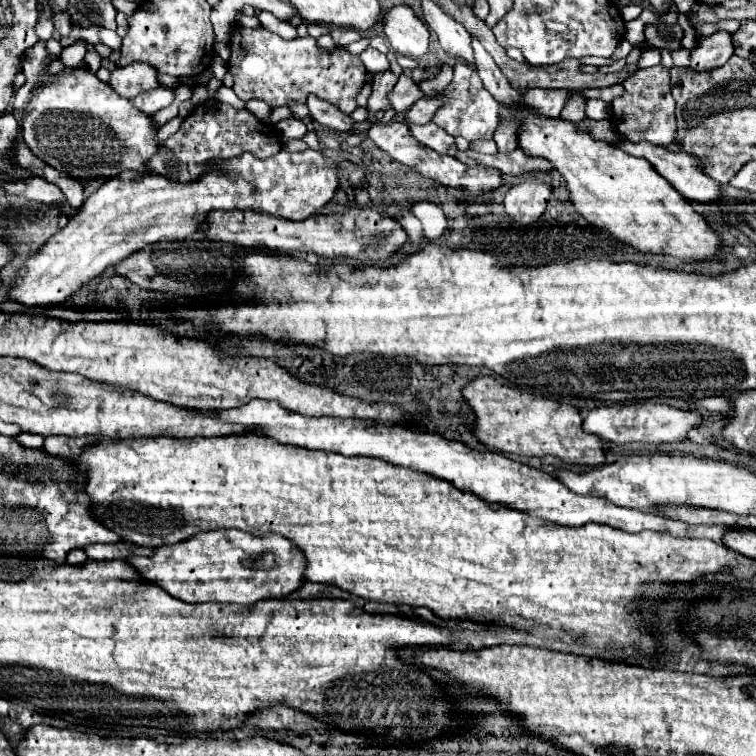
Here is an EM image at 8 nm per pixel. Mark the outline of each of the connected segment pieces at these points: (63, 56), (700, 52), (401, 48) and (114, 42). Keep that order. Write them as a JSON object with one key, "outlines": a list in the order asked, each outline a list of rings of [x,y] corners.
{"outlines":[[[[74,43],[74,45],[66,47],[66,49],[60,53],[58,61],[60,61],[66,69],[70,69],[70,67],[78,67],[78,65],[82,63],[84,55],[86,55],[86,43]]],[[[716,31],[710,37],[704,37],[696,49],[690,51],[692,61],[690,69],[694,71],[710,71],[722,67],[734,53],[732,35],[728,31]]],[[[410,5],[392,7],[384,15],[384,35],[400,55],[420,59],[428,51],[428,29]]],[[[103,28],[99,34],[100,42],[110,47],[112,50],[119,50],[122,38],[115,32]]]]}

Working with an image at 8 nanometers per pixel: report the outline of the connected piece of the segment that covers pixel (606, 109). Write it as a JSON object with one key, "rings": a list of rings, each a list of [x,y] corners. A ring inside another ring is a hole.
{"rings":[[[588,99],[586,117],[588,119],[608,119],[610,117],[610,105],[604,103],[602,99]]]}

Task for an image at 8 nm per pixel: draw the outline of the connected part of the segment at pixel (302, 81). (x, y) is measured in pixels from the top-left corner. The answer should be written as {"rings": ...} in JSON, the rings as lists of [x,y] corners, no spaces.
{"rings":[[[245,28],[242,32],[242,37],[240,37],[240,47],[242,47],[242,49],[232,49],[232,55],[230,55],[230,61],[228,61],[228,69],[230,69],[232,77],[234,77],[234,85],[232,85],[232,89],[234,89],[234,93],[236,93],[242,101],[262,99],[262,101],[268,103],[268,107],[274,109],[274,107],[284,107],[284,105],[288,105],[288,103],[292,103],[292,101],[296,101],[296,103],[304,103],[308,95],[316,95],[316,97],[320,97],[320,99],[324,99],[324,101],[328,101],[328,103],[334,103],[338,109],[342,109],[342,111],[348,113],[348,115],[356,109],[356,95],[358,95],[358,91],[360,91],[366,83],[366,69],[364,69],[360,57],[358,57],[358,55],[352,55],[352,53],[346,51],[344,47],[324,49],[324,47],[320,47],[320,45],[316,43],[314,37],[302,37],[302,39],[298,37],[298,39],[294,39],[294,41],[286,41],[286,39],[278,37],[276,33],[270,33],[270,31],[266,31],[266,29],[258,29],[258,31],[254,31],[249,28]]]}

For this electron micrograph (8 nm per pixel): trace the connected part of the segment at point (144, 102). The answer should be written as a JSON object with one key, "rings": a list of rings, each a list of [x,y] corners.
{"rings":[[[158,87],[158,91],[146,91],[142,95],[138,95],[138,99],[134,99],[134,107],[138,111],[142,111],[144,115],[152,117],[154,113],[158,113],[160,109],[166,109],[174,99],[174,91],[166,89],[166,87]]]}

